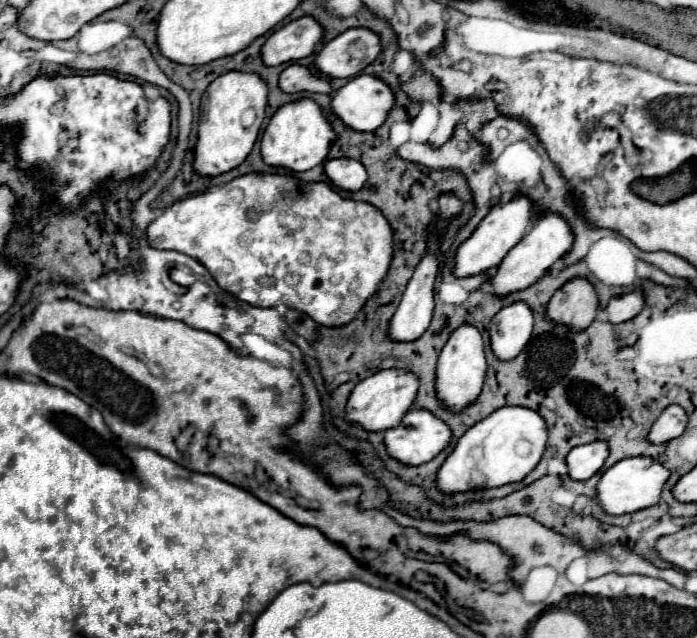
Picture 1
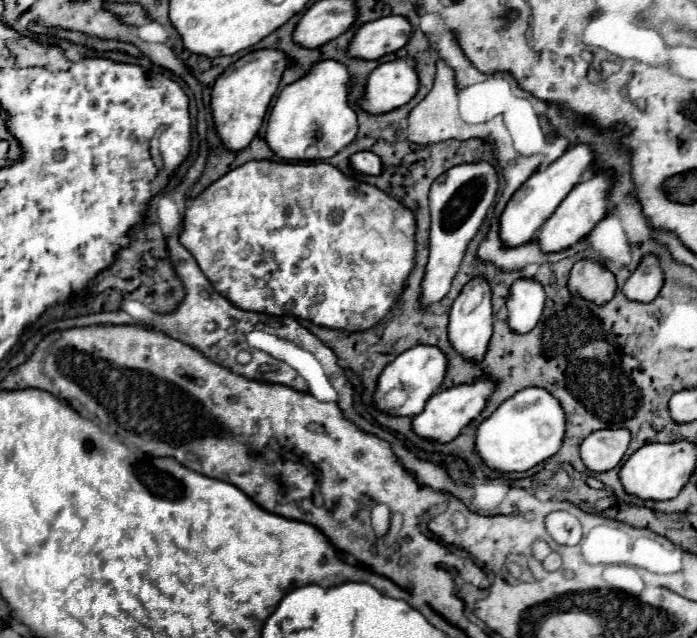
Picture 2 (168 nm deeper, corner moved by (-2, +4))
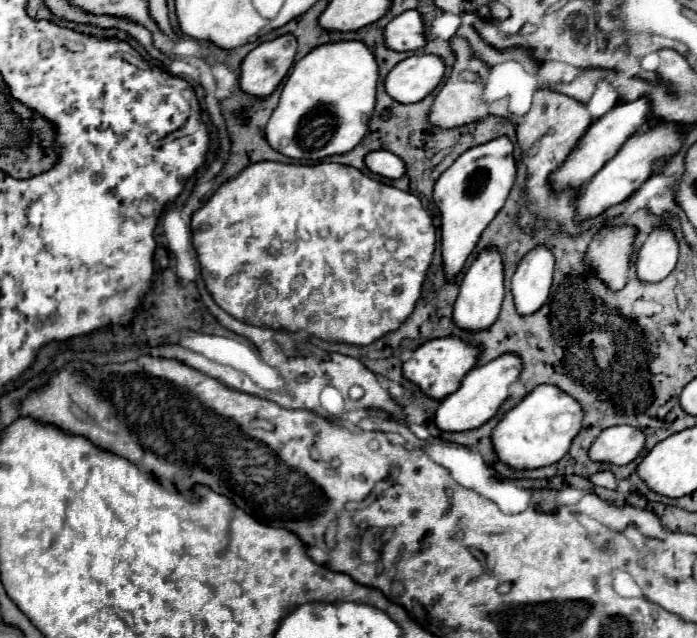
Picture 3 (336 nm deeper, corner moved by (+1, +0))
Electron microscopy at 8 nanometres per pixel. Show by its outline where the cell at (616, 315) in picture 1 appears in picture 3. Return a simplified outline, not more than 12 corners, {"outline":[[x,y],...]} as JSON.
{"outline":[[654,230],[638,252],[634,274],[656,284],[676,266],[678,244]]}

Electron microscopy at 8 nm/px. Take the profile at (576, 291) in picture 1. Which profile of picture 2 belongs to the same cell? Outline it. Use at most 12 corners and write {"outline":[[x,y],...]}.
{"outline":[[575,262],[569,284],[595,304],[615,296],[617,280],[601,262]]}

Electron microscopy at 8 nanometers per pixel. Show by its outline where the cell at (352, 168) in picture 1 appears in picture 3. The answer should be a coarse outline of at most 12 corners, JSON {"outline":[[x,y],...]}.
{"outline":[[386,150],[366,154],[370,172],[394,180],[404,162]]}

